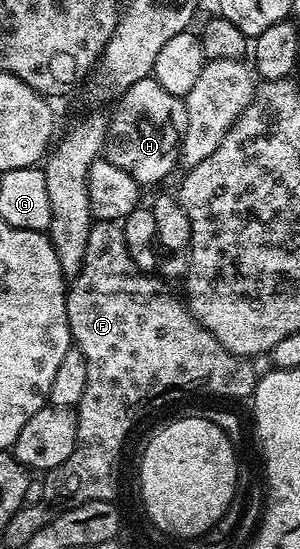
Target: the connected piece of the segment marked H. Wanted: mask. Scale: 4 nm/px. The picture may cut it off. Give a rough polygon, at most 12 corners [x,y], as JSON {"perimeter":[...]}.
{"perimeter":[[154,76],[122,90],[102,160],[141,187],[179,160],[183,101]]}

